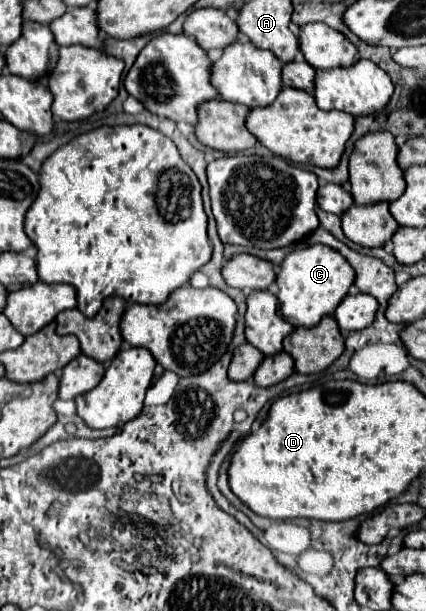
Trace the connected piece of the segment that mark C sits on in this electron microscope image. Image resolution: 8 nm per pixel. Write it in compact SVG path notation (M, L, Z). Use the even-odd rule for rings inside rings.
M313 244L301 250L293 250L281 262L281 270L275 278L279 286L277 300L283 318L293 326L315 326L325 314L333 314L339 302L347 296L353 284L353 270L337 250L325 244Z

